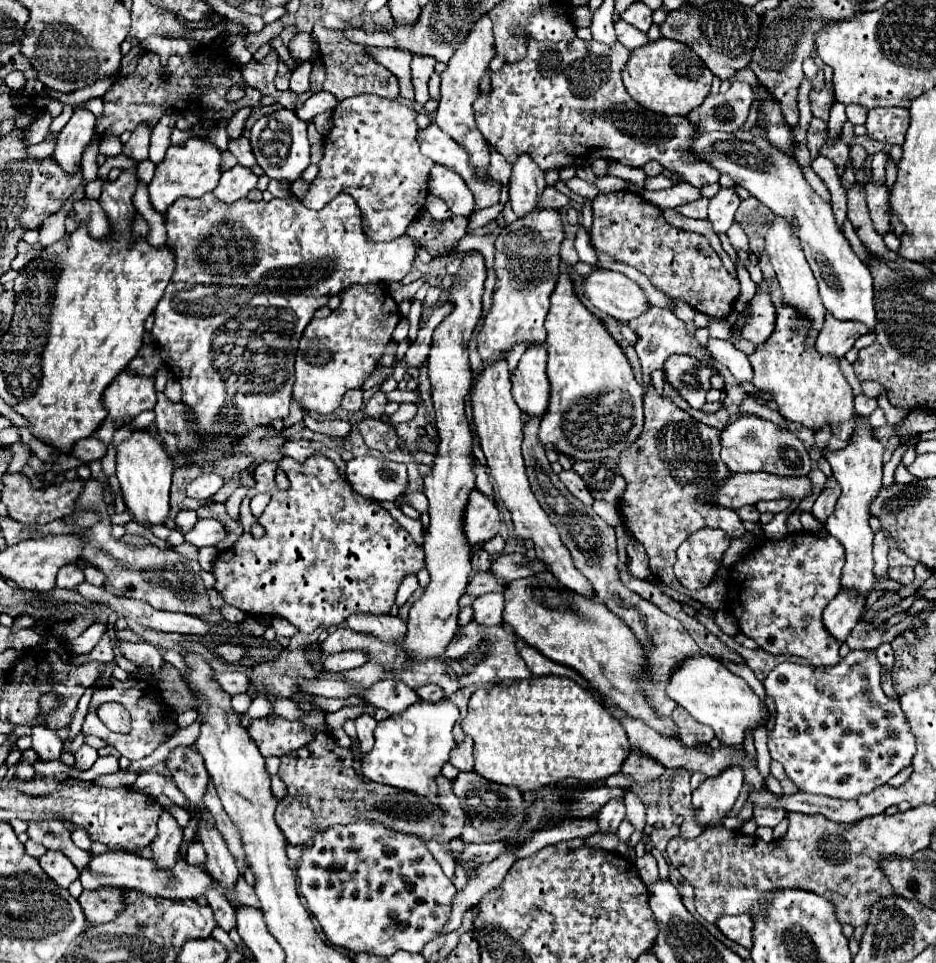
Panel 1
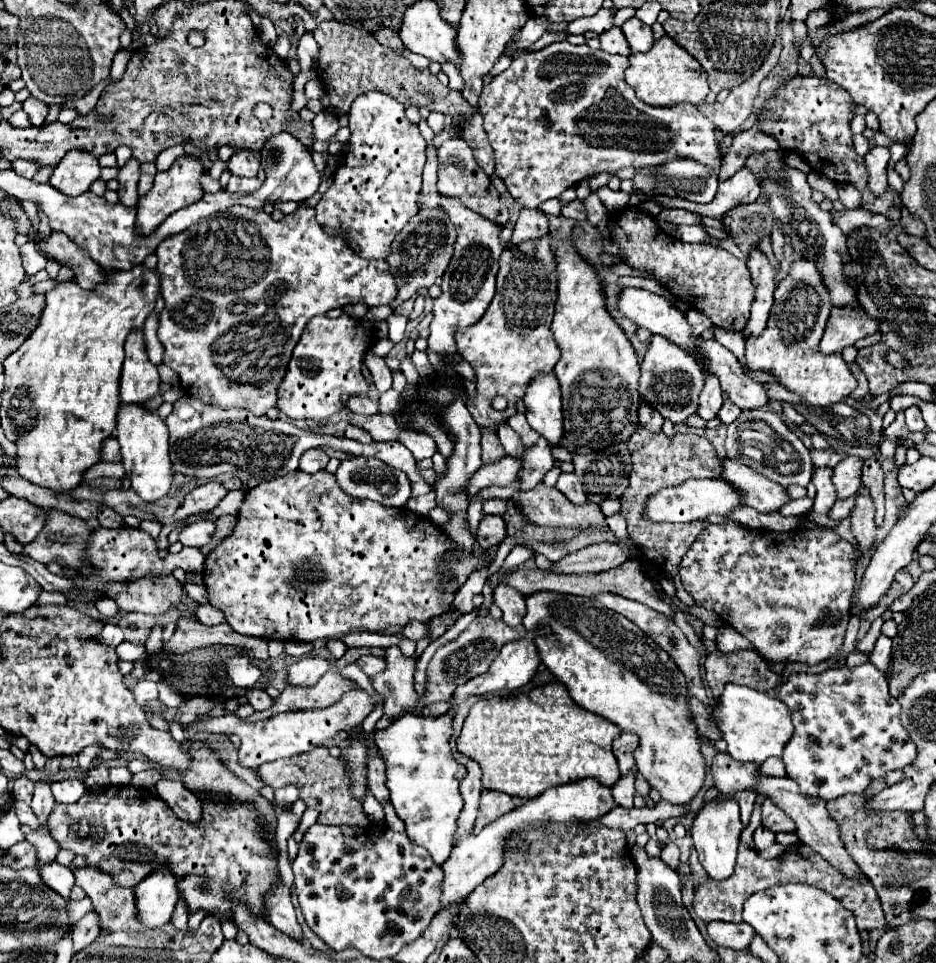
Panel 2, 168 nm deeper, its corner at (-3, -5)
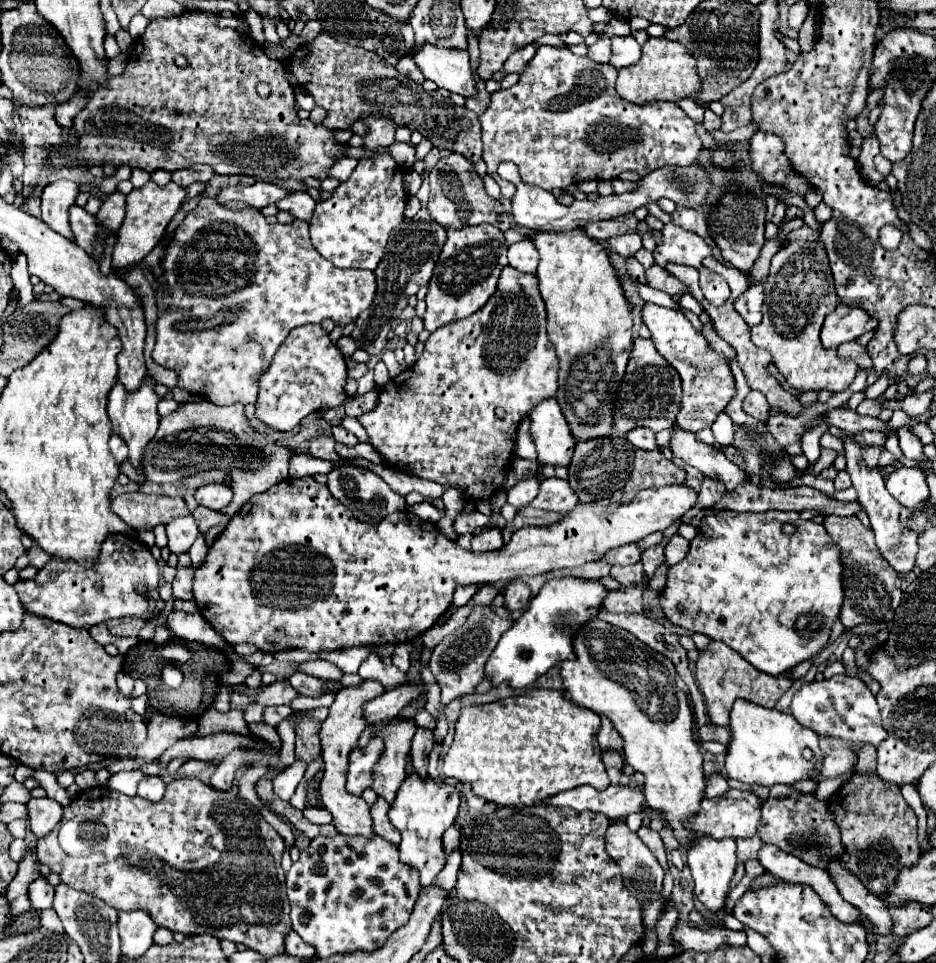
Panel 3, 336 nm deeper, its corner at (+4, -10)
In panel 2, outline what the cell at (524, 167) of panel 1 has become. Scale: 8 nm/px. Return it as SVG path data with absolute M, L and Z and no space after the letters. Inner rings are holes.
M521 209L521 215L515 223L515 231L511 237L513 245L525 243L525 241L539 241L541 237L545 237L549 233L549 225L547 225L547 215L539 209Z

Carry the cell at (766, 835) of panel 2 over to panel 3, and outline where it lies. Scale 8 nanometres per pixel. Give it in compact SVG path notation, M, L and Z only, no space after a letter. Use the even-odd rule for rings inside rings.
M762 844L762 848L758 850L758 860L762 862L762 866L788 880L794 884L808 884L816 890L816 894L828 904L830 912L844 920L844 922L860 922L860 910L854 908L852 904L848 904L846 900L842 900L842 896L838 894L836 886L832 884L830 876L826 870L822 868L814 868L810 864L806 864L804 860L800 860L794 854L788 854L772 844Z

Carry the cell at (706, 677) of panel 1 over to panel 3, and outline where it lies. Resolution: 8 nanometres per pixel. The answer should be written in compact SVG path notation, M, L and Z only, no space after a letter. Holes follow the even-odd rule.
M736 700L730 714L730 742L726 746L726 772L730 778L744 784L792 784L804 780L818 768L822 752L818 750L818 736L810 728L796 722L792 714L776 708L764 708L750 700ZM812 748L814 760L804 760L802 750Z

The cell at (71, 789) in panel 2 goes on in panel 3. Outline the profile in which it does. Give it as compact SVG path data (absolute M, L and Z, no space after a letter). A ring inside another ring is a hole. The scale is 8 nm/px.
M32 798L28 802L28 816L30 816L30 830L36 838L46 836L56 828L62 818L64 806L54 798Z

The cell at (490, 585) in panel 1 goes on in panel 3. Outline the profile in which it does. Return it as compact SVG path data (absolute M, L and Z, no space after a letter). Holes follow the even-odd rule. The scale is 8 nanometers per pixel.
M632 564L628 568L612 568L610 576L620 584L618 590L610 590L602 600L600 608L606 612L644 612L644 570L642 564Z

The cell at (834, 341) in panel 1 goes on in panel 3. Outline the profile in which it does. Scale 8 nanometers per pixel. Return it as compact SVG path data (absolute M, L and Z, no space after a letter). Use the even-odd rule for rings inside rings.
M838 304L836 310L826 316L820 340L824 348L838 348L844 342L858 340L870 330L876 330L876 320L872 316L868 316L862 308Z

